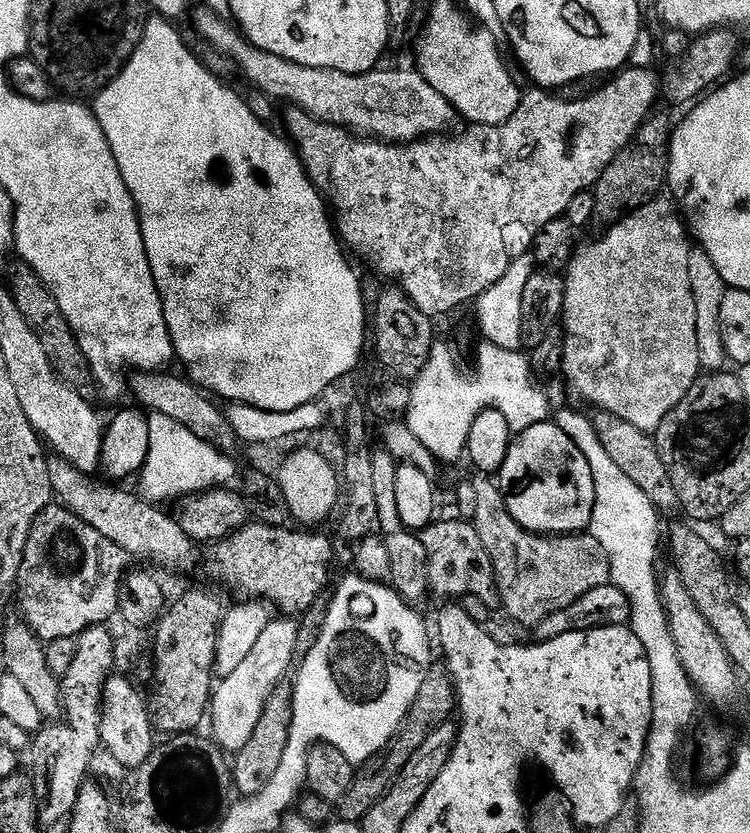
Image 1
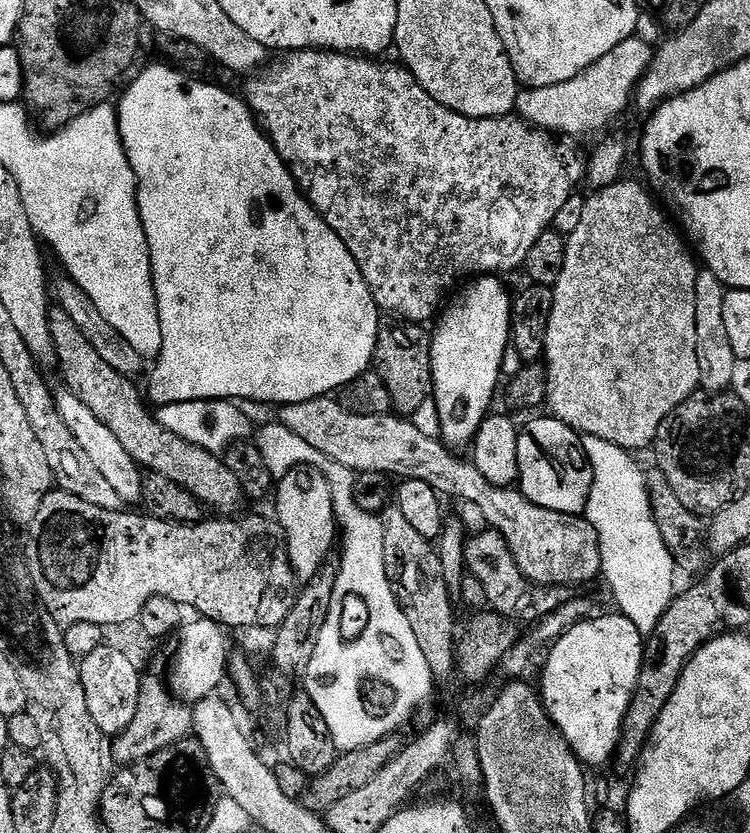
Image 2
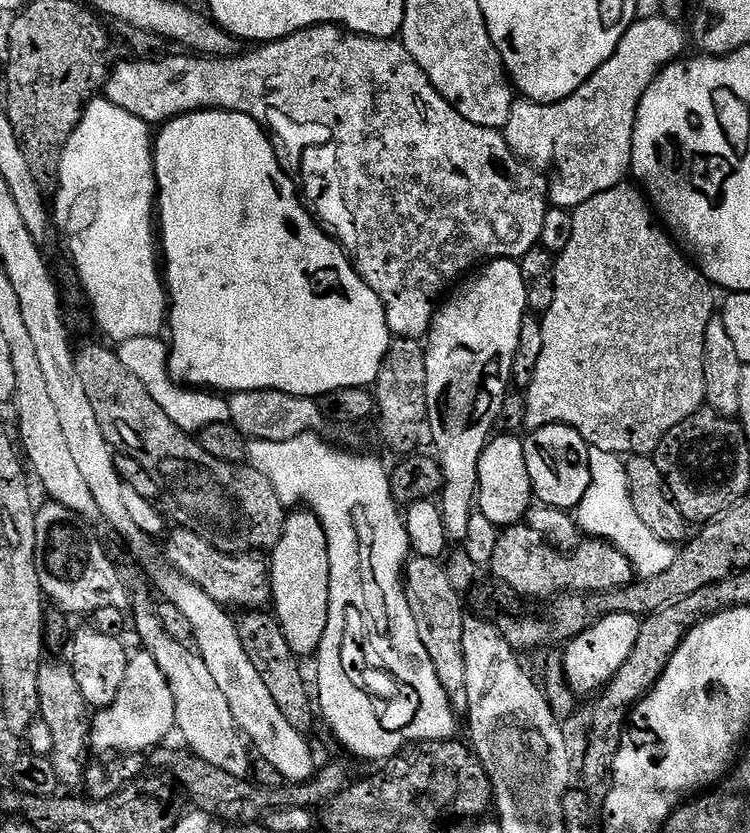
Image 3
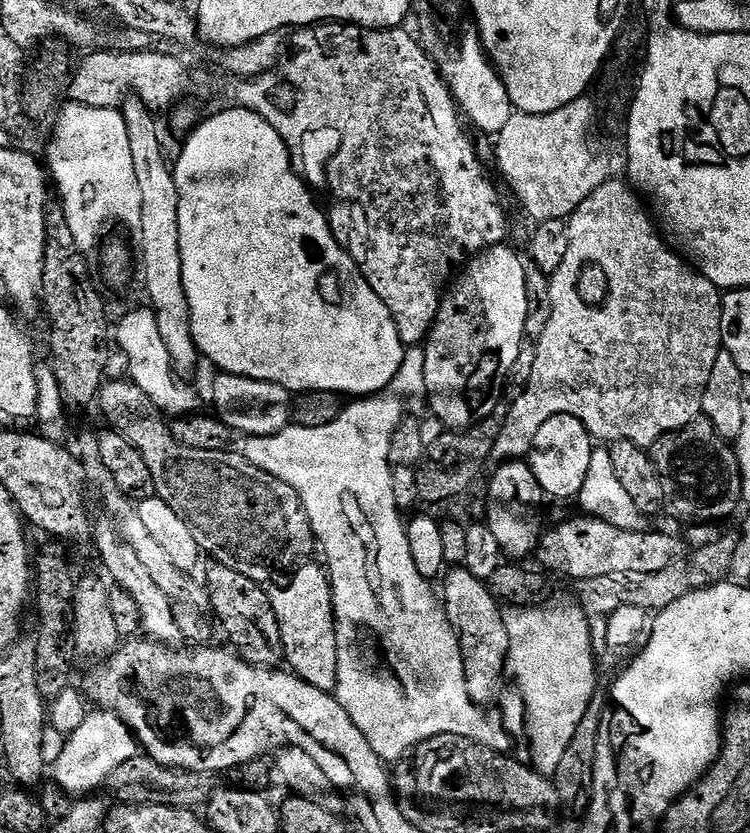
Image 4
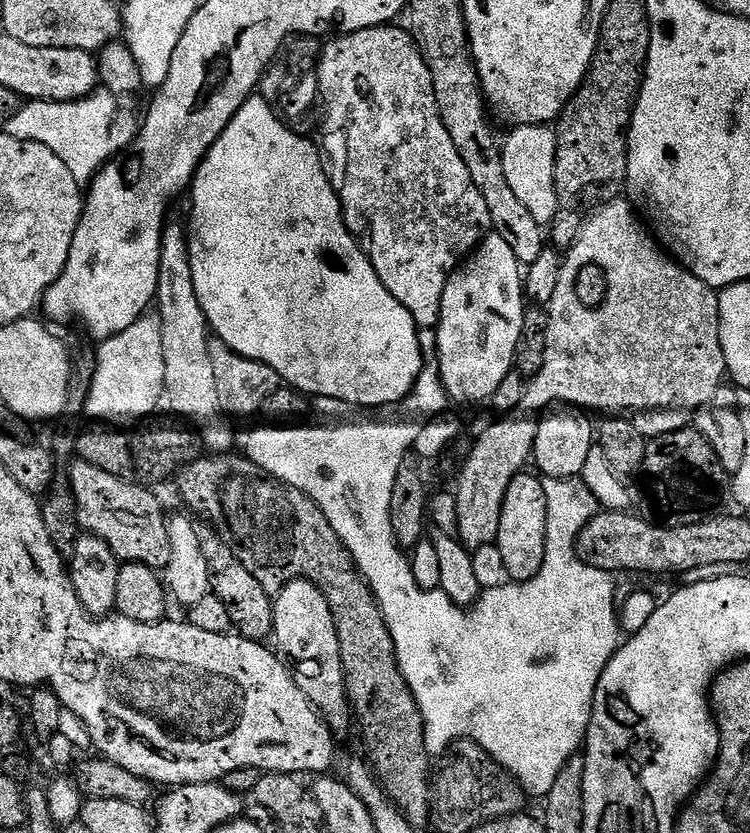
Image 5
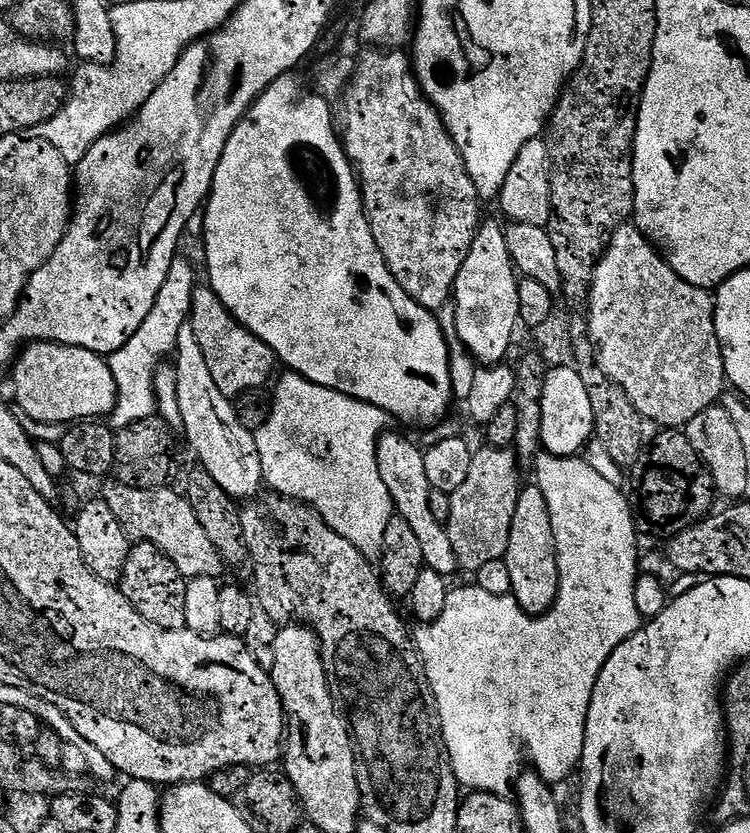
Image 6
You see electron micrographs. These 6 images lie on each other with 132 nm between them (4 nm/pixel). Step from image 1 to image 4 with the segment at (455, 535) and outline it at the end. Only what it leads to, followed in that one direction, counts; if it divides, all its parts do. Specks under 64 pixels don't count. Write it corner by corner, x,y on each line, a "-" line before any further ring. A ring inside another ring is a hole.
579,514
573,520
564,520
557,528
552,528
543,533
538,545
538,557
552,572
560,576
569,576
573,582
602,578
602,574
654,574
658,570
666,570
670,562
674,562
682,555
680,540
668,532
635,532
614,526
597,516

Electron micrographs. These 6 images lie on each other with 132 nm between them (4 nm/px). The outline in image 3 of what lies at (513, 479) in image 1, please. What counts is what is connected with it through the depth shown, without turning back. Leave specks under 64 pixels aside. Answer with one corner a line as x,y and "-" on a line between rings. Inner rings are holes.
551,424
550,426
534,428
527,435
523,437
526,470
530,470
535,499
541,505
550,508
575,510
586,494
586,486
590,486
590,458
588,457
590,445
581,438
578,430
574,430
565,424

